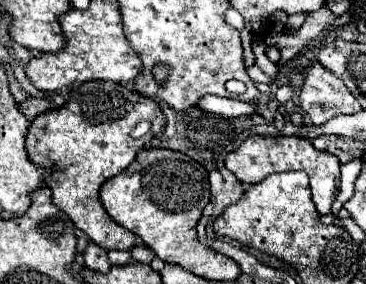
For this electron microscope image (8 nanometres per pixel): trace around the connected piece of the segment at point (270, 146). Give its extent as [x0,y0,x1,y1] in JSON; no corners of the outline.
[225,135,339,215]

